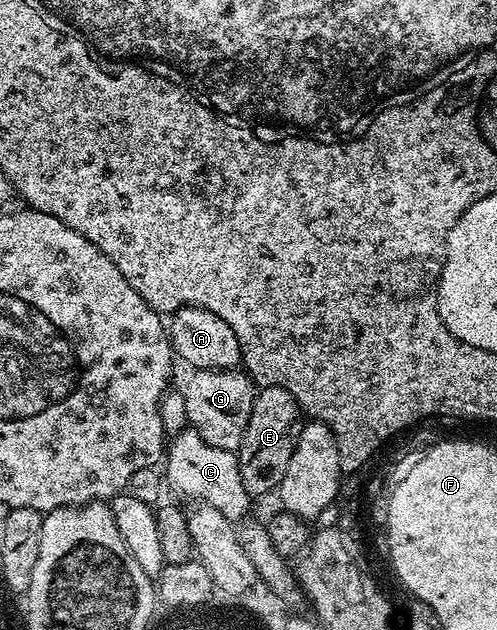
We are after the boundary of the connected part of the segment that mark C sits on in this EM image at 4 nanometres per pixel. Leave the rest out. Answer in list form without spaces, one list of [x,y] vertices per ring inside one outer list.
[[[188,426],[182,428],[182,432],[174,440],[172,437],[167,444],[163,472],[168,483],[173,483],[175,491],[190,496],[193,502],[215,506],[228,520],[244,521],[250,515],[251,497],[243,486],[243,478],[239,478],[239,462],[236,452],[207,446],[207,442],[203,442],[203,438],[199,438],[196,430]]]

